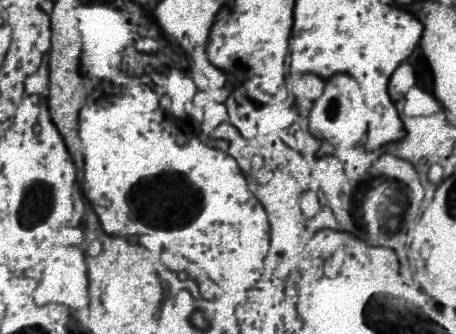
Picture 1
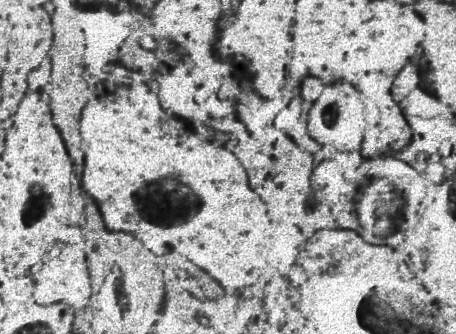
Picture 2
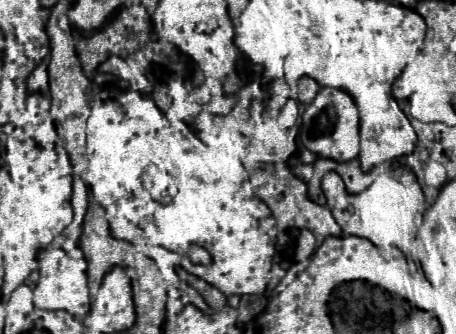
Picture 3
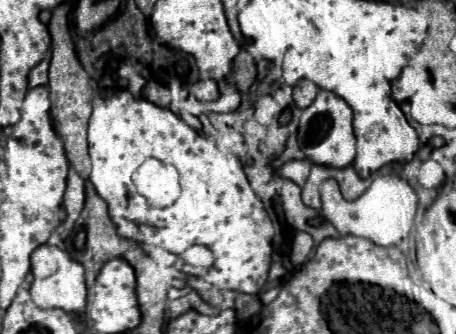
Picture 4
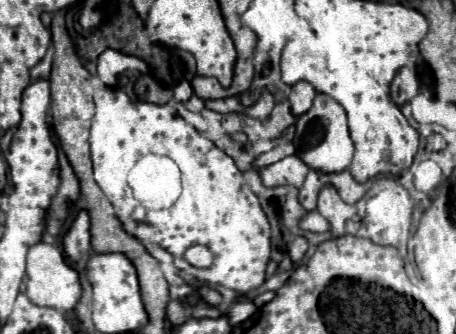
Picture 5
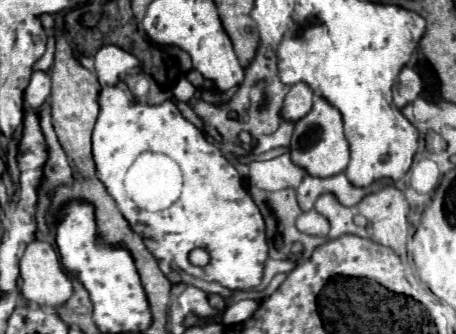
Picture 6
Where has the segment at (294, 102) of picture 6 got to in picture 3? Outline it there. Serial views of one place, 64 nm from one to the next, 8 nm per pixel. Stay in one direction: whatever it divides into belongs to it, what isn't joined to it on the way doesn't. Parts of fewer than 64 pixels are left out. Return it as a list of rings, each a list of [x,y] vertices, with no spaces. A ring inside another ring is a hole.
[[[304,78],[304,80],[302,80],[302,84],[300,84],[300,94],[298,94],[298,100],[306,106],[306,104],[310,104],[310,102],[314,100],[314,96],[318,94],[318,90],[320,90],[320,86],[318,86],[314,80]]]

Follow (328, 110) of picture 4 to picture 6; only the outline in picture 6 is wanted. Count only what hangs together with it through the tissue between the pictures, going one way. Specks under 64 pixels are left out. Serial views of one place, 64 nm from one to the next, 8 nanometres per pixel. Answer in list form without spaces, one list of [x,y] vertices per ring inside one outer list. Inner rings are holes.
[[[314,98],[314,106],[308,112],[308,116],[296,122],[292,142],[290,142],[290,158],[296,166],[304,168],[308,176],[316,176],[316,178],[336,176],[346,170],[350,152],[348,152],[348,142],[344,138],[342,116],[324,98]]]

